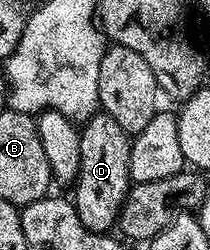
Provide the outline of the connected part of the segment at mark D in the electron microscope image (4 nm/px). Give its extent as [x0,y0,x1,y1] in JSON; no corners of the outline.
[71,111,131,233]

